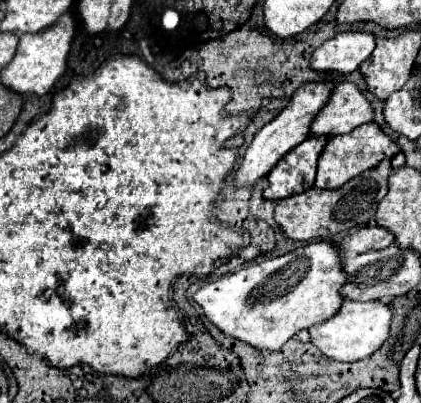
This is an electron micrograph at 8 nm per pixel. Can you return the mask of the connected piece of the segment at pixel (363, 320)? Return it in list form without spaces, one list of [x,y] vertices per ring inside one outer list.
[[[345,301],[339,313],[333,319],[327,319],[325,323],[317,323],[317,327],[311,327],[311,343],[329,359],[335,361],[363,361],[371,357],[389,337],[393,319],[393,307],[383,301]]]

